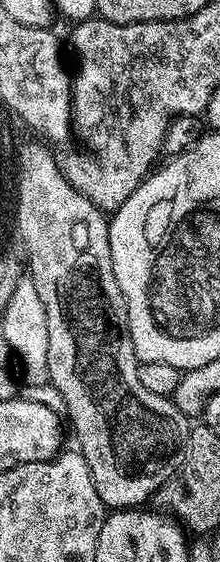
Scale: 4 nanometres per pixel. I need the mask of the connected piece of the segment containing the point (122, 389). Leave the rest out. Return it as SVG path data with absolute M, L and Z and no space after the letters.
M41 141L38 142L21 143L21 146L18 148L20 153L22 153L23 171L23 178L20 181L21 203L18 220L20 235L23 237L22 246L24 247L24 254L26 252L27 256L30 257L28 277L36 284L36 292L40 292L40 300L44 303L44 316L48 316L49 385L54 386L56 392L60 392L60 396L64 400L64 404L66 405L64 414L68 419L69 429L71 426L74 429L75 436L78 437L76 449L78 453L84 456L84 460L88 464L88 472L92 476L92 484L96 484L96 492L100 492L100 500L108 508L113 508L114 510L138 508L143 504L149 503L156 491L165 482L170 481L177 474L178 469L181 468L183 460L186 459L186 445L188 444L188 436L192 429L192 422L187 415L181 414L173 400L164 396L155 396L152 392L148 392L148 388L141 386L140 376L138 375L139 360L132 348L132 336L130 335L128 320L126 319L124 296L120 292L120 284L116 284L116 272L112 272L110 223L107 215L99 210L98 206L85 198L79 190L72 188L72 184L62 172L59 159L57 157L54 159L45 150L47 147Z

